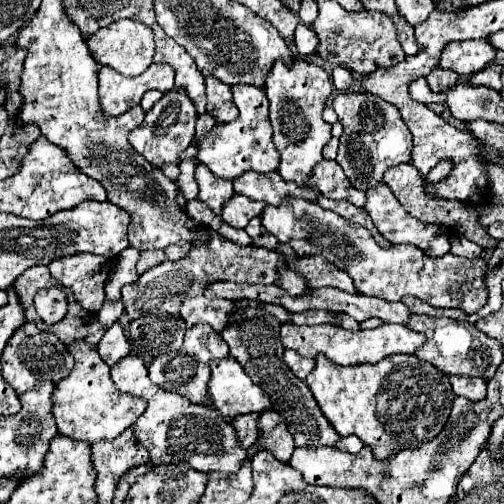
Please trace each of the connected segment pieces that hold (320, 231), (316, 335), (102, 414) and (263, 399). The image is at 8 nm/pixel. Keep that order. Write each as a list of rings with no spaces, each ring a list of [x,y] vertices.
[[[285,198],[279,206],[265,206],[261,224],[279,242],[289,244],[299,256],[321,254],[327,262],[351,274],[361,294],[377,296],[389,302],[397,302],[403,296],[415,296],[433,308],[463,308],[469,314],[477,312],[485,304],[485,260],[481,256],[471,260],[453,254],[431,258],[411,244],[399,244],[385,250],[377,246],[367,228],[349,224],[339,214],[323,210],[315,200],[305,198]]]
[[[291,322],[281,324],[281,342],[285,348],[291,348],[295,352],[299,352],[301,356],[309,356],[315,358],[317,354],[323,354],[327,360],[335,362],[335,364],[361,364],[361,362],[369,362],[375,364],[391,354],[415,354],[425,342],[425,334],[411,330],[405,324],[383,324],[379,328],[373,330],[359,330],[359,332],[349,332],[341,326],[333,326],[333,324],[319,324],[319,326],[297,326]]]
[[[85,342],[69,346],[75,356],[73,372],[55,386],[53,392],[53,416],[60,434],[74,440],[94,443],[100,440],[113,440],[125,428],[129,428],[145,410],[145,402],[131,394],[123,394],[115,388],[109,366],[99,358],[97,350]]]
[[[223,358],[211,362],[209,394],[213,406],[227,418],[249,412],[265,412],[271,408],[269,398],[263,390],[247,376],[235,358]]]

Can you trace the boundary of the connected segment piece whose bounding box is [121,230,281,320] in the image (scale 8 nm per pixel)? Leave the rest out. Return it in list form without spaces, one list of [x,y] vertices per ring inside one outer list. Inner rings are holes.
[[[211,230],[211,240],[205,246],[191,248],[191,252],[177,260],[165,262],[155,268],[149,268],[129,286],[121,288],[121,300],[125,304],[125,312],[129,320],[149,316],[157,310],[165,310],[169,314],[179,314],[179,306],[187,298],[203,296],[203,290],[209,282],[247,282],[247,284],[275,284],[277,282],[277,264],[281,256],[273,250],[257,248],[257,246],[237,246],[223,240],[219,234]],[[183,282],[183,284],[175,284]]]

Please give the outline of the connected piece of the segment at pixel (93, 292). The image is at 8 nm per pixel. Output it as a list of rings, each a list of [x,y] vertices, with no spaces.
[[[73,254],[49,264],[51,276],[69,288],[75,300],[89,312],[99,312],[105,300],[103,286],[113,260],[95,254]]]

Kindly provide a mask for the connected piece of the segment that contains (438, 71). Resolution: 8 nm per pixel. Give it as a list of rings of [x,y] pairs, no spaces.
[[[435,68],[427,76],[427,82],[433,92],[447,92],[449,88],[457,84],[457,80],[459,80],[459,74],[455,74],[453,70],[443,70],[443,68]]]

